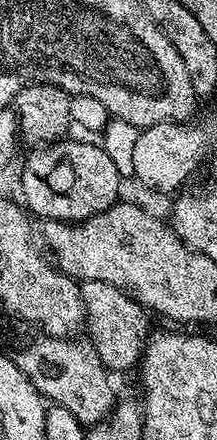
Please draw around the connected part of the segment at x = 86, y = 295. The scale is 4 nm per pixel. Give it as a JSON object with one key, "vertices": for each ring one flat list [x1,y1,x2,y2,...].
{"vertices":[[88,280,81,283,85,327,90,330,88,341,94,345,94,351,100,356,107,371,130,370,139,365,151,337,150,318,145,306,127,291,116,288,112,284,104,284,104,280]]}

